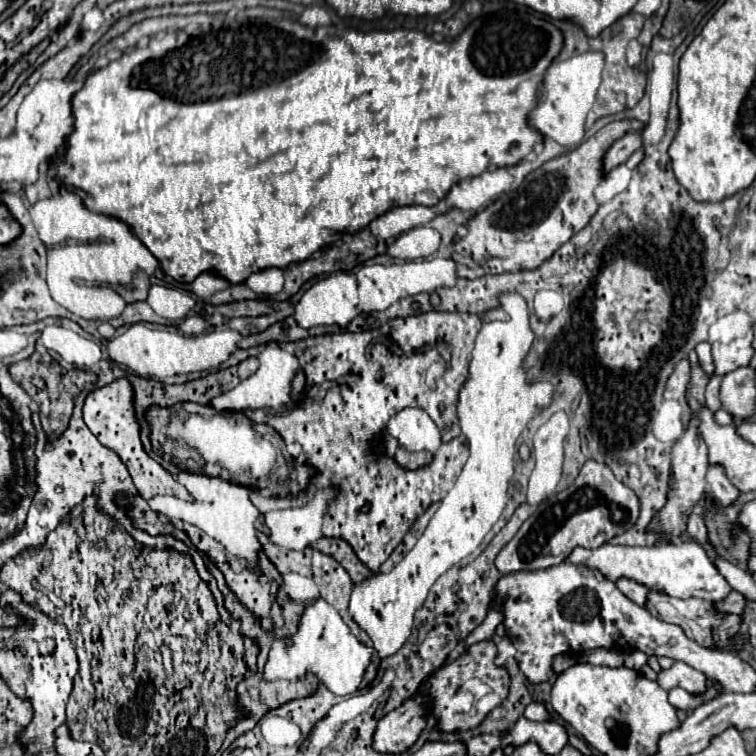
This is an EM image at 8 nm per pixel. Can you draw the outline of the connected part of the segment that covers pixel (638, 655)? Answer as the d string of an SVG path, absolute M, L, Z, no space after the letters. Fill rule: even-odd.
M633 650L633 652L625 654L625 666L627 666L627 668L641 670L647 662L649 662L649 656L643 654L643 652L639 652L639 650Z

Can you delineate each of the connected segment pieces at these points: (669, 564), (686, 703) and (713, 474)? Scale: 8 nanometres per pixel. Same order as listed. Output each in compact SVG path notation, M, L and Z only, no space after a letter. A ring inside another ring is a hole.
M675 540L675 542L657 542L653 546L613 546L603 544L595 550L573 550L569 562L573 564L585 564L589 568L599 570L603 576L607 576L611 582L617 582L619 578L629 578L637 584L647 586L649 590L663 592L673 598L703 598L709 602L723 600L731 586L727 580L715 570L715 564L707 558L705 550L691 540Z
M719 686L719 690L711 690L711 694L703 694L703 698L691 698L691 694L687 694L685 690L675 688L675 690L669 692L669 702L671 702L671 706L675 706L679 710L693 710L699 704L715 698L719 692L721 692L721 686Z
M709 466L709 470L707 470L707 484L709 484L711 492L713 492L715 502L721 508L729 508L729 506L733 506L737 502L739 490L729 482L729 478L723 474L721 466Z

